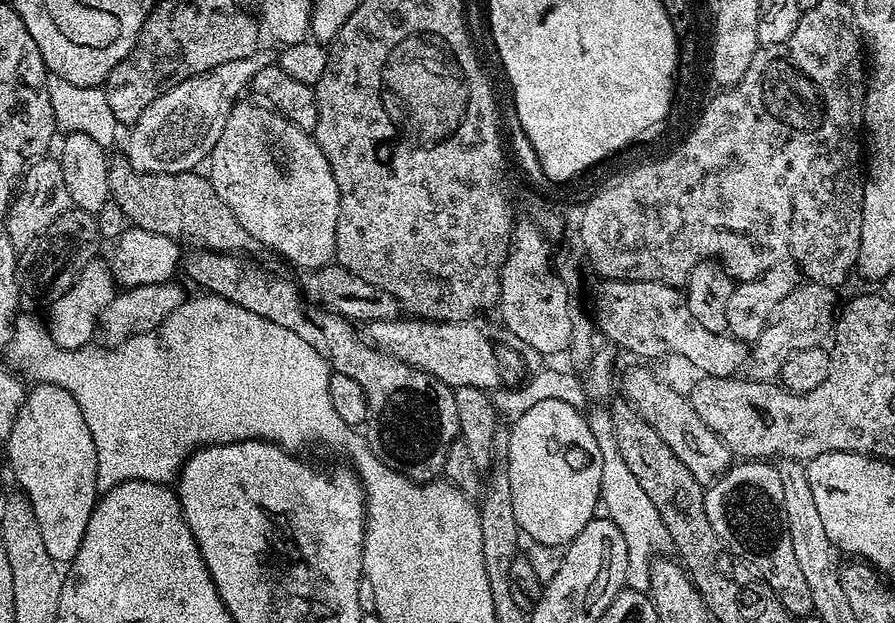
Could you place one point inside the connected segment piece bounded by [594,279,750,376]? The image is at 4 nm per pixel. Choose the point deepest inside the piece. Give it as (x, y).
(646, 317)

